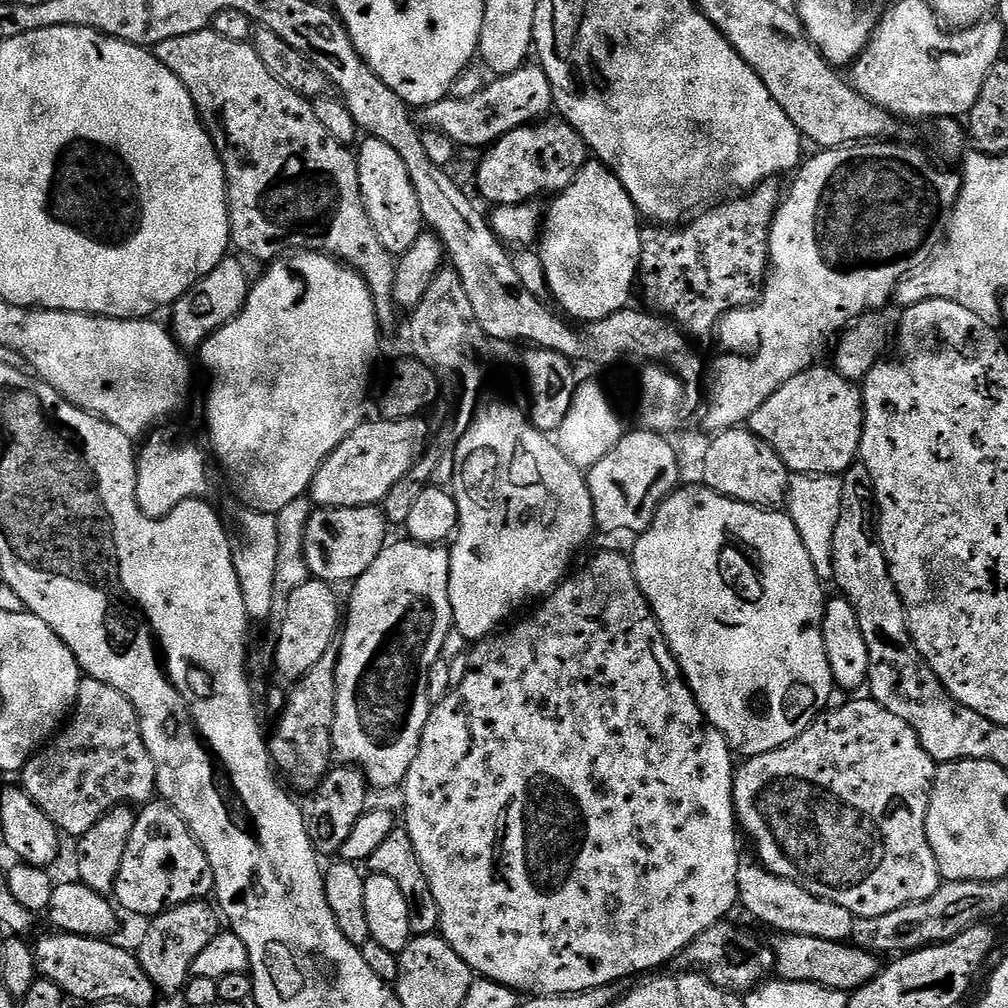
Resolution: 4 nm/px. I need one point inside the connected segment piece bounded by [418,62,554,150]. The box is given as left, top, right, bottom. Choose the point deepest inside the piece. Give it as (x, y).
(524, 96)

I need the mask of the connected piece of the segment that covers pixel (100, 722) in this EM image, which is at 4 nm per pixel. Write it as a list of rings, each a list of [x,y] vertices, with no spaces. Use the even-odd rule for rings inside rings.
[[[84,678],[80,681],[76,706],[62,731],[24,765],[22,787],[56,823],[61,833],[68,835],[69,832],[73,838],[79,838],[88,833],[107,812],[121,806],[143,806],[149,803],[157,795],[158,789],[155,783],[144,784],[144,780],[151,781],[155,770],[154,758],[150,750],[146,750],[146,742],[142,738],[140,715],[126,694],[119,692],[113,684]]]

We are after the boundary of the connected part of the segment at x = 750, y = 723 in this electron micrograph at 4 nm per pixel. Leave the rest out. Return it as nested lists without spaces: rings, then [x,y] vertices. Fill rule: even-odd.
[[[696,482],[693,488],[680,486],[673,491],[671,496],[662,501],[652,525],[635,537],[636,545],[630,551],[630,559],[636,571],[642,594],[648,600],[652,613],[660,623],[668,645],[676,656],[680,672],[694,698],[700,703],[704,717],[714,725],[720,733],[728,739],[733,753],[747,758],[766,754],[775,748],[781,748],[798,738],[811,724],[829,707],[828,699],[834,693],[832,671],[826,652],[824,641],[824,605],[826,595],[820,585],[820,576],[816,573],[816,564],[812,561],[812,552],[804,541],[805,533],[792,521],[791,515],[784,510],[761,508],[759,504],[747,504],[726,498],[712,488],[704,487],[703,483]]]

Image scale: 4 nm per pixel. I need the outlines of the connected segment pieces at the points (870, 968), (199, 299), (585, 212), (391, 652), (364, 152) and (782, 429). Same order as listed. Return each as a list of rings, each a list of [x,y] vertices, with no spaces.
[[[787,934],[777,935],[775,939],[772,944],[772,952],[776,955],[775,975],[781,980],[817,984],[823,988],[851,994],[872,981],[882,967],[877,953],[867,952],[864,948],[855,947],[848,942]]]
[[[225,258],[208,276],[203,276],[181,300],[171,305],[172,324],[170,331],[181,349],[199,349],[222,326],[226,326],[244,308],[250,281],[245,271],[234,258]]]
[[[589,162],[574,178],[572,185],[559,193],[552,202],[553,204],[547,205],[546,208],[538,251],[542,266],[546,266],[548,291],[551,299],[554,298],[560,303],[559,311],[567,314],[573,321],[591,322],[629,307],[632,283],[637,283],[640,270],[642,220],[622,182],[606,165]]]
[[[401,538],[397,544],[389,543],[374,558],[370,570],[359,576],[351,585],[352,601],[346,604],[346,623],[342,628],[342,640],[344,645],[338,648],[340,661],[338,662],[338,690],[336,691],[336,717],[334,718],[334,730],[332,731],[332,746],[337,757],[340,756],[345,765],[355,766],[367,777],[369,785],[376,788],[399,789],[408,777],[410,766],[420,749],[424,727],[428,721],[428,715],[432,713],[434,700],[428,697],[428,671],[432,663],[438,660],[438,649],[441,647],[441,638],[454,628],[452,623],[452,607],[450,606],[450,594],[448,593],[448,579],[450,578],[450,566],[452,557],[449,549],[444,546],[431,544],[418,544],[415,540]]]
[[[371,138],[365,141],[360,152],[358,148],[356,161],[364,205],[370,214],[370,222],[374,222],[374,230],[378,230],[378,238],[382,238],[382,246],[386,246],[390,253],[403,254],[418,242],[426,228],[418,194],[410,180],[410,170],[406,170],[406,162],[402,162],[401,156],[391,146],[386,146],[386,142]]]
[[[813,366],[770,394],[746,424],[755,436],[772,443],[789,473],[834,476],[847,472],[857,463],[864,416],[865,400],[853,381],[835,367]]]

